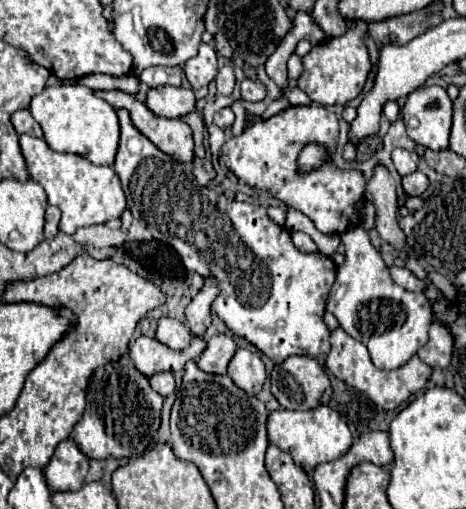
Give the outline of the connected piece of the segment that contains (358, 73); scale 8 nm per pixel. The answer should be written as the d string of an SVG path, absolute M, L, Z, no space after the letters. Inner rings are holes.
M358 20L351 30L347 30L339 38L327 38L321 44L313 46L309 54L303 56L303 74L297 80L297 86L317 104L323 106L345 106L349 100L355 100L372 69L369 52L363 38L368 33L367 24Z

